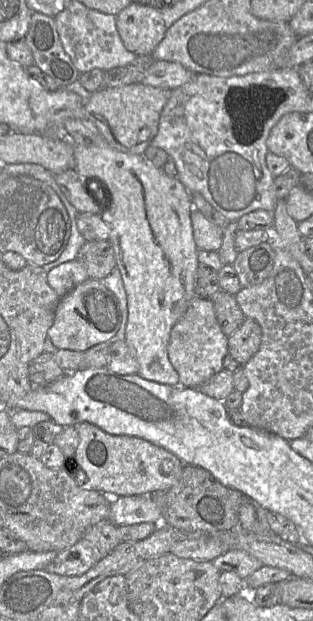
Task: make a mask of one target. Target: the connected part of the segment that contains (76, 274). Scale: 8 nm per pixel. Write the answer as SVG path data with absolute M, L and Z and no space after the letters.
M77 260L62 263L47 272L50 287L63 297L79 284L90 279L86 268Z

